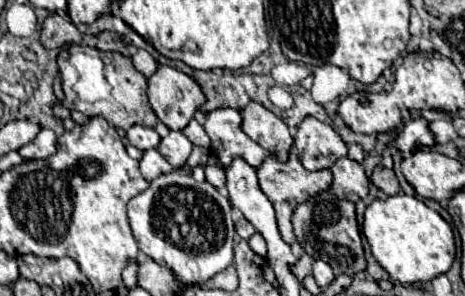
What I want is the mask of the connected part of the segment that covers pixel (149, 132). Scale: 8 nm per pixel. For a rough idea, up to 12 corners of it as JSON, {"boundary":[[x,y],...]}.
{"boundary":[[134,125],[128,141],[140,151],[156,149],[160,135],[154,129]]}

